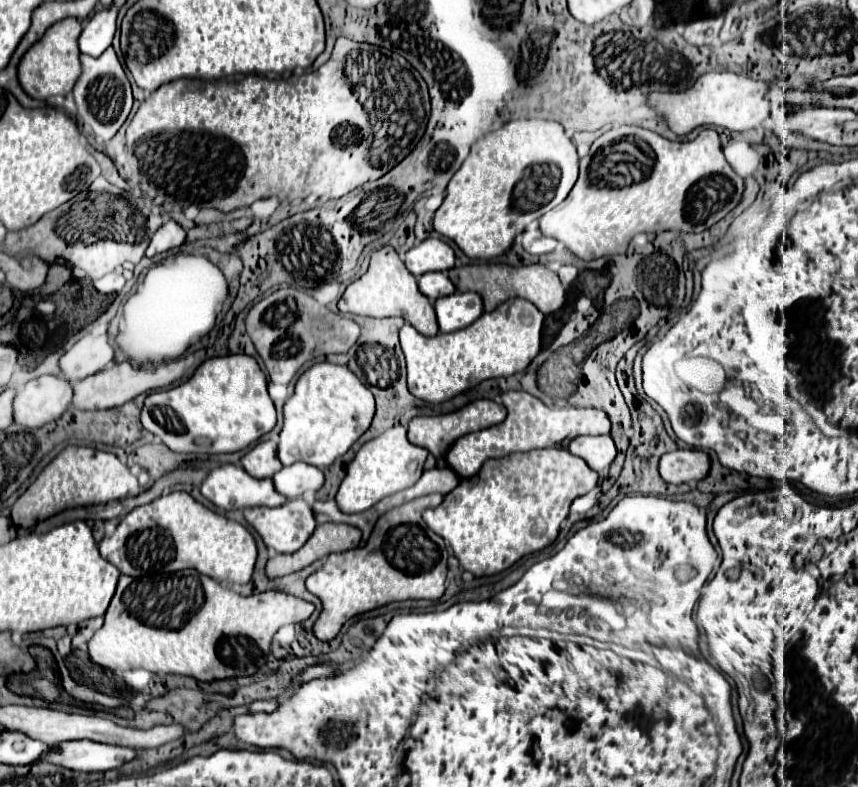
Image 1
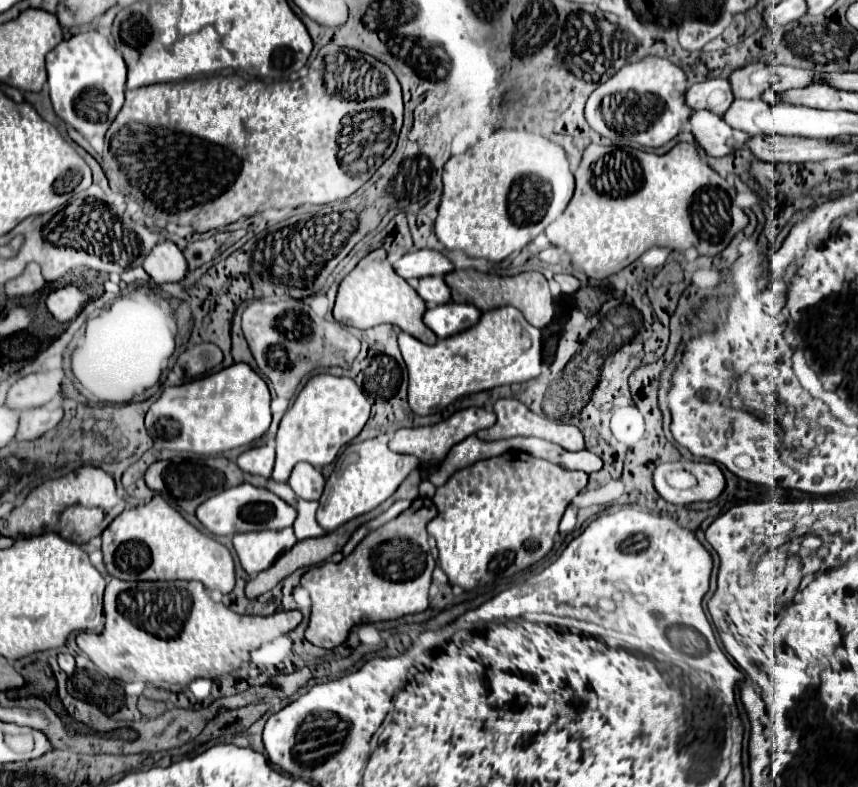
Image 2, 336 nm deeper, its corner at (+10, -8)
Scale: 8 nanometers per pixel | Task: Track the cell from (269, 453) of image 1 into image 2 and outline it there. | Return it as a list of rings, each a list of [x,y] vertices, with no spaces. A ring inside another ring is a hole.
[[[265,444],[265,446],[259,446],[259,448],[249,448],[243,454],[239,454],[239,458],[237,458],[237,466],[243,472],[259,474],[263,478],[271,476],[273,462],[275,462],[275,446],[273,444]]]

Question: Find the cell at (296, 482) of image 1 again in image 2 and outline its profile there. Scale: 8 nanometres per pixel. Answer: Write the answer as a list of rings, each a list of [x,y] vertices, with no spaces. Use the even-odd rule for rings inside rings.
[[[297,464],[289,476],[289,484],[299,498],[319,500],[323,494],[325,478],[319,468],[309,464]]]

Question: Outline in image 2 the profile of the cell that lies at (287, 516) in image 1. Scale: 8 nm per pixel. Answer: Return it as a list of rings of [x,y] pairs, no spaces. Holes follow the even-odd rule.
[[[285,528],[279,532],[245,532],[233,536],[233,546],[239,556],[239,562],[249,576],[267,570],[277,560],[277,556],[293,548],[295,542],[297,538],[293,534],[293,528]]]

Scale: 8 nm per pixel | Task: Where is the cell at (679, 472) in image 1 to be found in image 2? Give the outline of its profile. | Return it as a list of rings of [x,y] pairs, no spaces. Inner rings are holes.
[[[675,462],[671,470],[685,470],[697,478],[697,484],[687,490],[675,490],[667,484],[665,472],[655,472],[655,488],[657,492],[671,504],[691,504],[691,502],[707,502],[715,500],[725,488],[725,476],[713,462]]]

